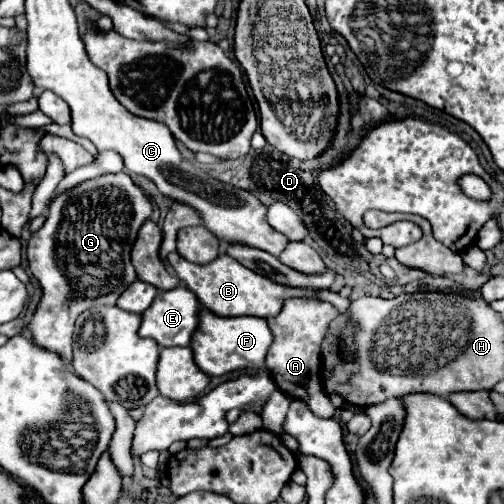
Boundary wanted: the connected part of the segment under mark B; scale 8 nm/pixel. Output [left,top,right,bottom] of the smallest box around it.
[166,252,350,318]

